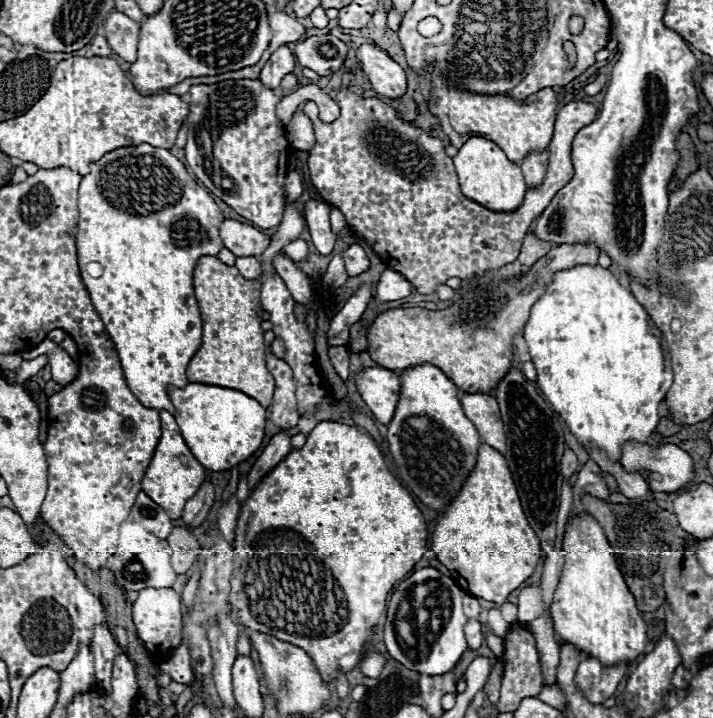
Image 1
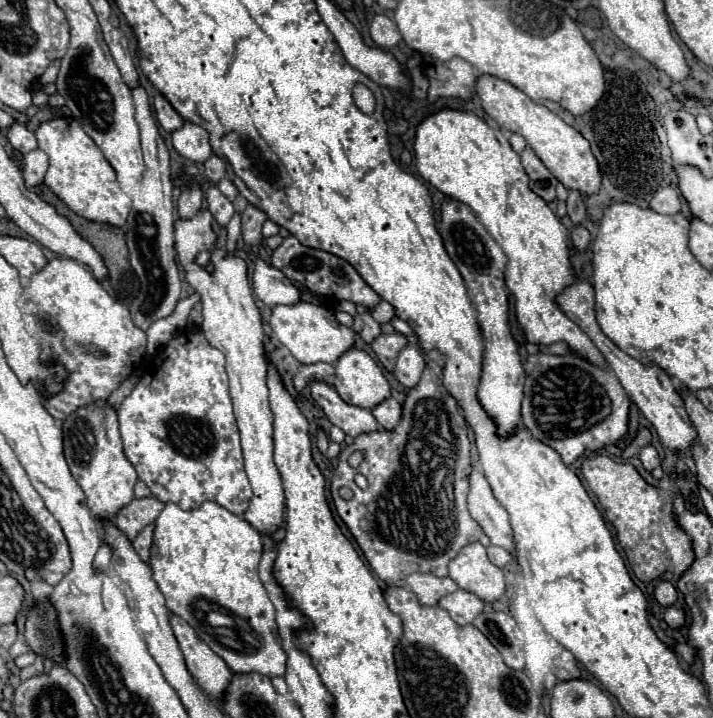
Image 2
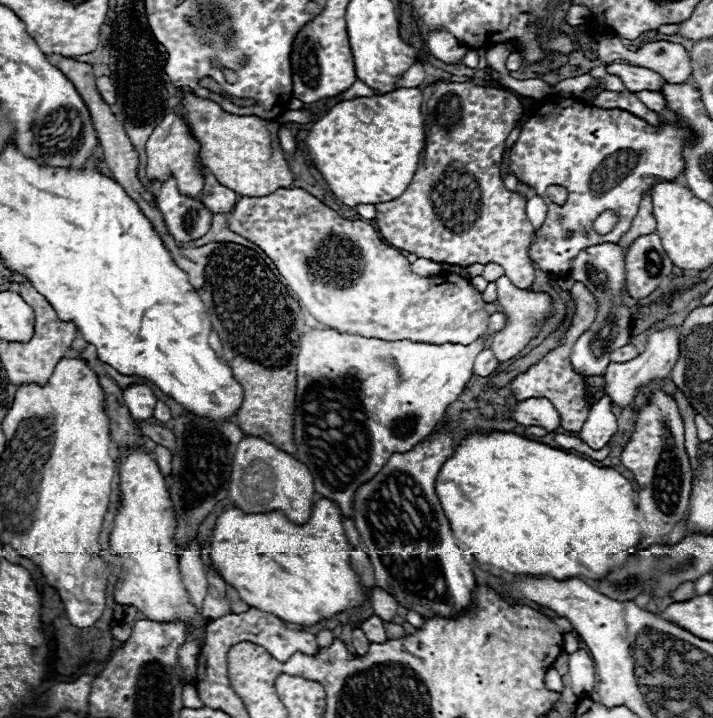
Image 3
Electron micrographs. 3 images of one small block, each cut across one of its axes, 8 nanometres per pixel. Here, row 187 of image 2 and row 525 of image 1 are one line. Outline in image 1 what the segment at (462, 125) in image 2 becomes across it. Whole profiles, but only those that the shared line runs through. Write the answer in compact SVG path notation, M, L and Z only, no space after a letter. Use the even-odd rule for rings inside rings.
M482 444L474 470L470 472L460 492L440 512L430 536L430 552L440 560L440 564L444 564L448 570L456 570L466 580L470 594L496 604L504 604L508 594L516 590L534 572L540 560L540 540L524 516L516 484L512 482L514 480L504 456L488 444Z

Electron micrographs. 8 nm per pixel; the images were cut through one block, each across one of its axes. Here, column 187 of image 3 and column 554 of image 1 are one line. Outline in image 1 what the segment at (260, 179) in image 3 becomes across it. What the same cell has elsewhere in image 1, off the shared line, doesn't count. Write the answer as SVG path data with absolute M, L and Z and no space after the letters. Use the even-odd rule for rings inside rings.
M438 70L432 74L432 92L428 98L428 110L440 120L442 130L456 148L460 148L470 136L482 136L498 144L514 162L522 160L526 152L532 152L534 148L544 150L550 144L556 120L556 104L556 92L552 88L542 88L524 100L516 100L506 94L488 96L456 88L448 76Z

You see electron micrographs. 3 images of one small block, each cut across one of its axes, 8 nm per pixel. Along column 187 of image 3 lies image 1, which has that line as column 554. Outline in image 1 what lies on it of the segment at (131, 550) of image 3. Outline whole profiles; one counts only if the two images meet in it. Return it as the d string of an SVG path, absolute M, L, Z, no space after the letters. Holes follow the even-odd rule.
M590 514L568 518L562 540L562 558L564 568L550 608L556 634L564 642L598 658L604 666L638 658L648 644L646 622L642 620L636 600L618 570L602 526Z

